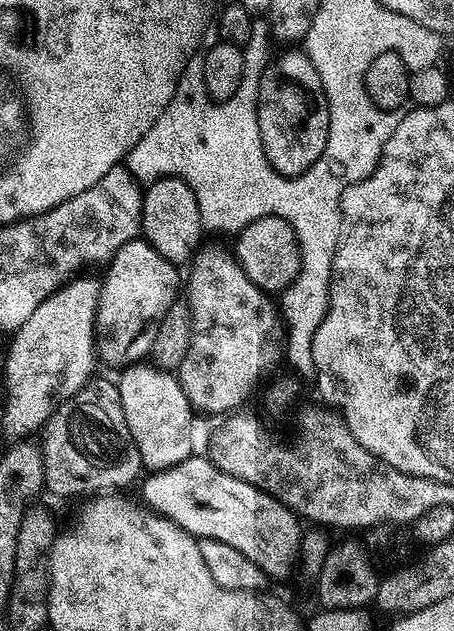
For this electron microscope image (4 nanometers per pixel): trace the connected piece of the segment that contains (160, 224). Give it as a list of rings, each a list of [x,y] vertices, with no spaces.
[[[167,175],[163,179],[155,179],[146,184],[143,191],[141,235],[149,245],[153,245],[153,249],[157,249],[157,253],[161,253],[161,257],[165,257],[165,261],[187,265],[194,260],[201,247],[199,242],[205,238],[205,232],[197,197],[184,179]]]

